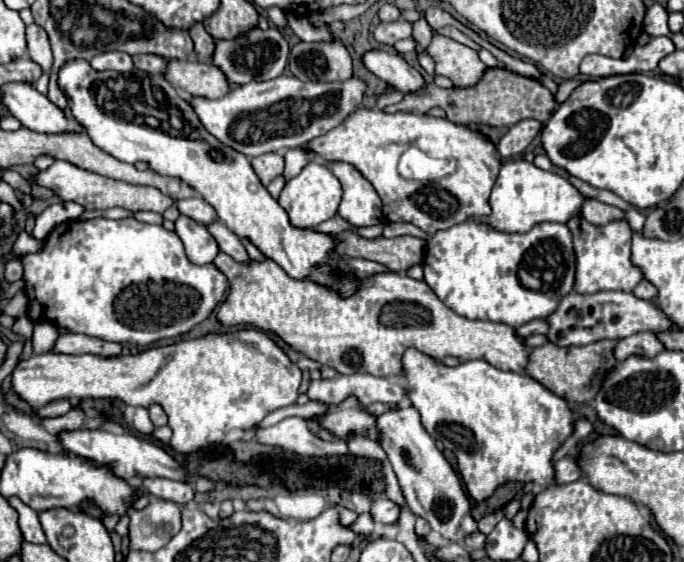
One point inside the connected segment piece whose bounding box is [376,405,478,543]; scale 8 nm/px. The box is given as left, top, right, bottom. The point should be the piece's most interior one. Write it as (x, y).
(432, 489)

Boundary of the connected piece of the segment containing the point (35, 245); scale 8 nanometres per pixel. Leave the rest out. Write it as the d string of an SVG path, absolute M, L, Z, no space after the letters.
M18 233L18 237L16 237L16 243L14 243L14 253L16 255L28 255L28 253L40 253L42 251L42 245L44 245L44 241L40 241L40 239L34 239L32 235L28 235L28 233Z

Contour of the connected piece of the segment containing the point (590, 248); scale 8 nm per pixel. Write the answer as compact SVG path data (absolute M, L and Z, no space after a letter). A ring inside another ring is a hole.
M580 217L570 219L566 223L574 235L574 249L576 249L576 285L578 293L598 293L598 291L634 291L634 287L642 281L642 269L632 263L630 253L630 239L632 229L626 221L614 221L604 227L594 227Z

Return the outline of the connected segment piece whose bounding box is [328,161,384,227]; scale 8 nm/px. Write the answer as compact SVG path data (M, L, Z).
M330 161L330 171L342 185L342 201L338 213L354 227L366 227L384 221L382 201L372 183L354 167L344 161Z

